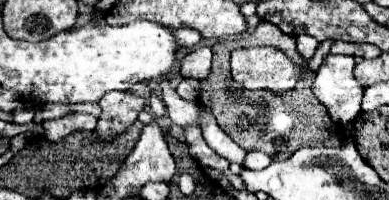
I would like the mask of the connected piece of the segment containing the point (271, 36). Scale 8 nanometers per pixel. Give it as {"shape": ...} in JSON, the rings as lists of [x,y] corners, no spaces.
{"shape":[[[261,22],[249,38],[215,44],[213,70],[205,80],[201,80],[199,102],[215,114],[217,124],[223,128],[223,132],[229,134],[243,150],[261,150],[269,154],[271,160],[285,160],[303,146],[341,146],[345,142],[343,126],[331,120],[325,106],[321,106],[311,90],[315,72],[305,72],[299,84],[285,94],[273,94],[269,90],[245,90],[237,82],[227,78],[231,50],[245,46],[273,46],[283,50],[295,64],[301,66],[305,62],[297,52],[295,38],[289,38],[289,34],[281,34],[281,30],[277,30],[277,26],[269,22]]]}

